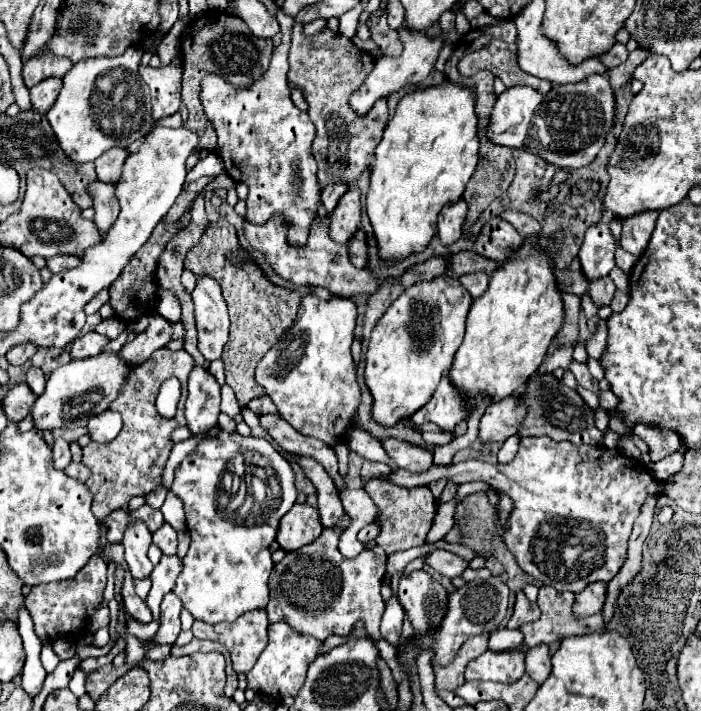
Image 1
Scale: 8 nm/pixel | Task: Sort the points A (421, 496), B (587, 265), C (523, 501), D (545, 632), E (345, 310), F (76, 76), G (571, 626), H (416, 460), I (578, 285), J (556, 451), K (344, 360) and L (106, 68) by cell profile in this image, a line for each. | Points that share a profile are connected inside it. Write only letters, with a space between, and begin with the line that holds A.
A
B
C J
D G
E K
F L
H
I

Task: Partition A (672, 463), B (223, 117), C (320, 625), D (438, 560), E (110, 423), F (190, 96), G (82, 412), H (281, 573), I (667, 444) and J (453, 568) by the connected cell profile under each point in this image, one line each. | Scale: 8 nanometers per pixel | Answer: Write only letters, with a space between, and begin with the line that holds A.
A
B
C H
D J
E
F
G
I

